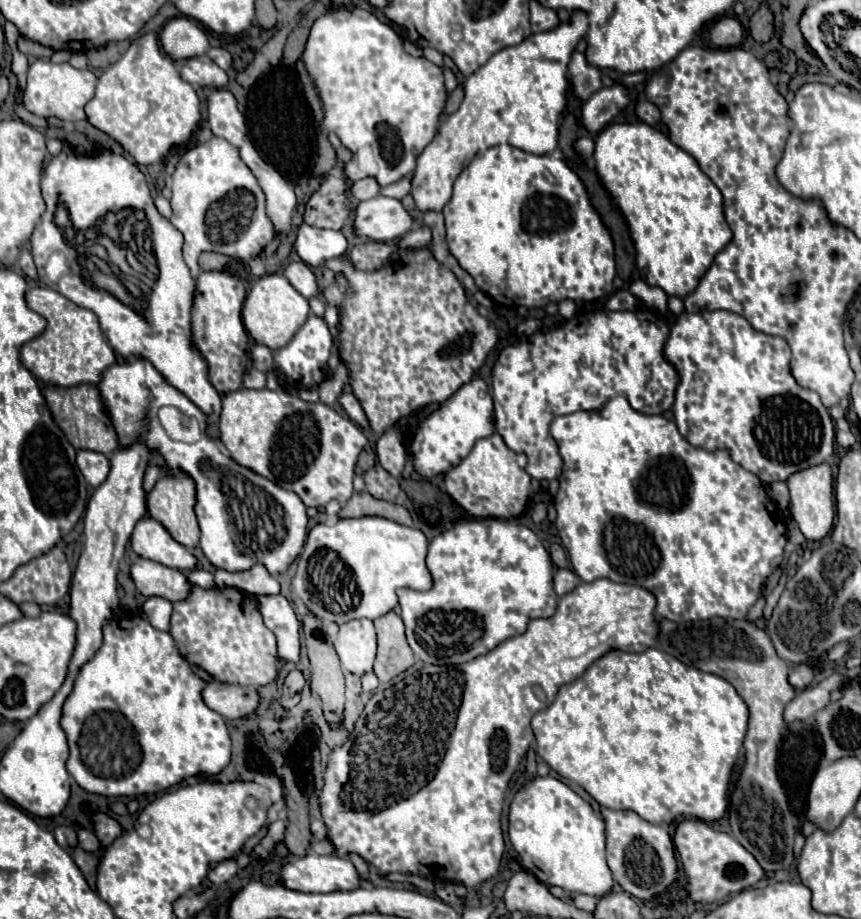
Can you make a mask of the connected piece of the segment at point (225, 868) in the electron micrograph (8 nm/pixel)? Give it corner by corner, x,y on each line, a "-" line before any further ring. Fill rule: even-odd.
223,862
223,864
217,864
215,868
211,868
209,874
207,874
207,878
213,884
223,884
223,882
229,882
235,874
237,874
235,862

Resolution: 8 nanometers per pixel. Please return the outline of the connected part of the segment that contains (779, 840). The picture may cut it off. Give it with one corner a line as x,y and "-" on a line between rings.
711,618
681,624
661,620
659,648
677,660
683,660
687,666
723,676
745,700
749,708
747,734
743,742
745,766
739,772
729,800
727,814
731,832
759,860
765,872
789,868
793,864
795,816
789,810
789,802
775,768
777,744
785,726
783,708
795,698
795,688
787,680
787,664
777,656
767,632
749,620

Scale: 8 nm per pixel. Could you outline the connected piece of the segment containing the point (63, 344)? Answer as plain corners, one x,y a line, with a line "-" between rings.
47,286
27,290
25,300
33,312
39,312
47,320
47,326
43,334
21,346
23,366
43,384
55,384
63,388
77,384
97,384
103,370
115,364
115,352
101,334
97,316

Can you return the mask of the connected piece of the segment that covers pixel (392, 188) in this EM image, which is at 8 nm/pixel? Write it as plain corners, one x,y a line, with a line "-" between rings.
403,178
403,180
395,182
395,184
389,184
385,190
381,190
381,194
383,194
383,196
389,196
389,198
395,198
395,200
401,200
401,198
407,196
409,190
411,190
411,182
409,182
409,180
411,180
411,178

